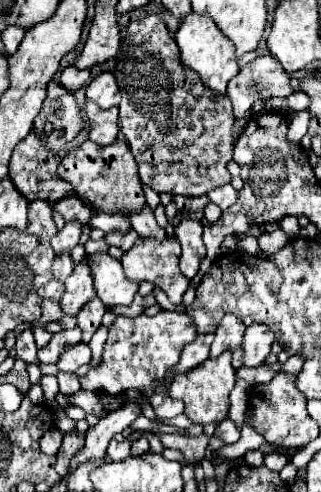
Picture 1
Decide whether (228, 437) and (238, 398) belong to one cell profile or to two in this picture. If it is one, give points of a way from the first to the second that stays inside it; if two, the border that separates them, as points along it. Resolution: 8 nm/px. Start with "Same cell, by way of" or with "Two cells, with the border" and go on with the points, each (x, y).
Two cells, with the border (228, 419), (234, 421), (234, 423), (236, 423), (236, 425), (239, 428), (241, 428)

